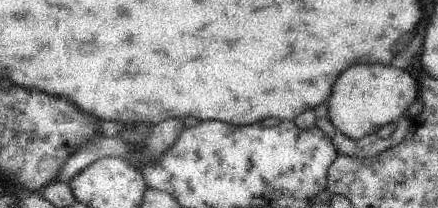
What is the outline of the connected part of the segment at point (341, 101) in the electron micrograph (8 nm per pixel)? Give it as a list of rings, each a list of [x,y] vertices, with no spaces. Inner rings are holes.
[[[355,65],[339,75],[329,99],[328,118],[335,127],[351,139],[377,134],[379,129],[395,123],[419,106],[420,85],[407,71],[389,65]]]

